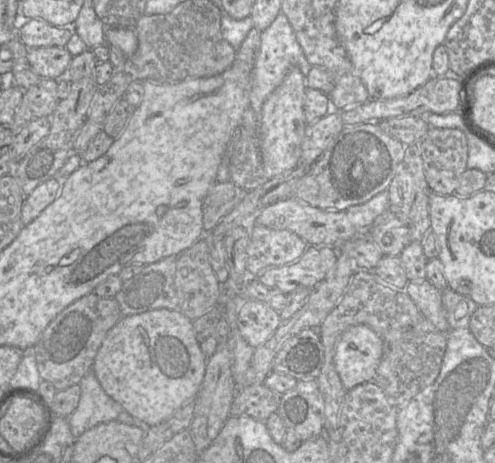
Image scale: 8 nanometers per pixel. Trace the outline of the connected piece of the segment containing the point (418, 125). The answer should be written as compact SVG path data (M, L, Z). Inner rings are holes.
M416 116L389 118L380 121L379 125L385 133L404 145L418 143L430 129L430 125L424 118Z

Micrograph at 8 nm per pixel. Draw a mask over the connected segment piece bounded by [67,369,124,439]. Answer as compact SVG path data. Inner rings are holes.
M93 369L85 374L78 385L81 389L80 400L75 411L67 418L75 439L100 423L117 420L124 410L103 390Z

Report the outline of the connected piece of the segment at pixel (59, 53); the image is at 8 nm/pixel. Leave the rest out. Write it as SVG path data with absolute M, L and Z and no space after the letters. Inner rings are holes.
M27 47L29 67L41 78L58 78L67 69L72 58L65 47Z

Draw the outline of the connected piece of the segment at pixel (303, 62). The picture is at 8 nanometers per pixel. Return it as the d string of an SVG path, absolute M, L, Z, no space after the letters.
M280 12L272 24L261 33L260 50L251 71L249 107L256 114L258 124L261 122L264 101L283 82L285 76L294 67L299 68L303 75L306 76L312 65L307 61L287 17Z

